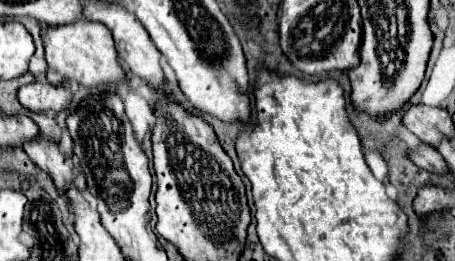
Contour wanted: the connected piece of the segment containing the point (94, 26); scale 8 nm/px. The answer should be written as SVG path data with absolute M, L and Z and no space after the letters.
M76 20L72 24L62 24L62 26L42 24L40 36L44 42L44 58L48 64L46 76L48 82L52 84L58 84L68 78L90 88L106 88L108 84L122 82L126 78L122 66L118 64L118 54L114 48L112 34L102 22Z

